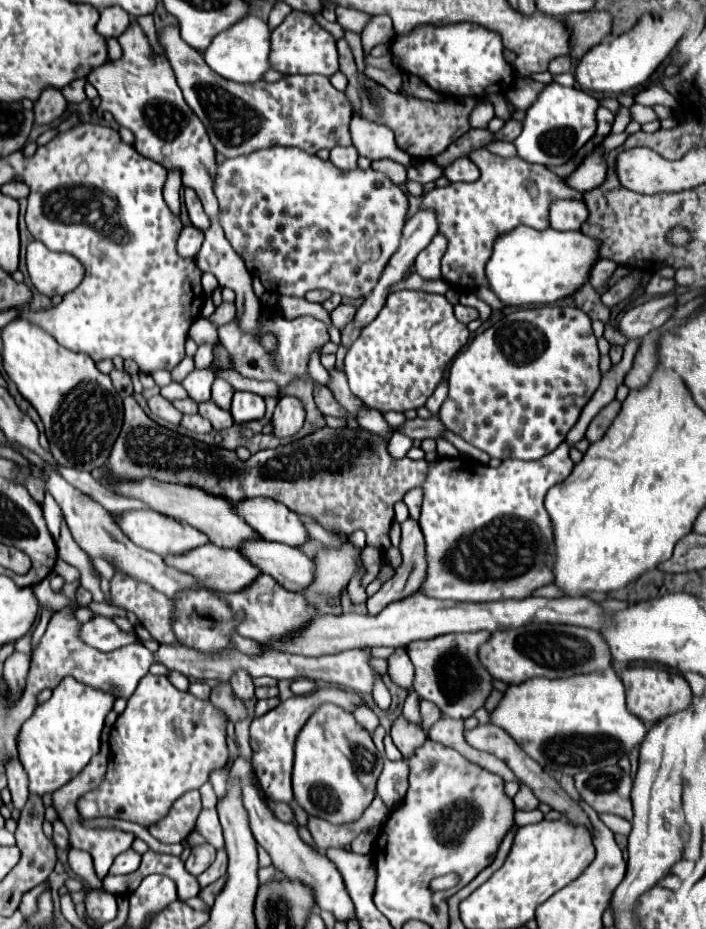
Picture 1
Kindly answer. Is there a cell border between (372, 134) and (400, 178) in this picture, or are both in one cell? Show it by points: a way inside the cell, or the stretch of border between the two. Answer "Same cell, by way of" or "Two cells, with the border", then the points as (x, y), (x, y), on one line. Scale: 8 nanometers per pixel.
Two cells, with the border (372, 160), (390, 158), (394, 161), (397, 161), (398, 163), (401, 163), (402, 165), (405, 165), (407, 168)

